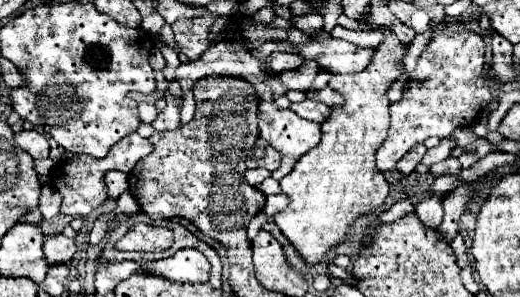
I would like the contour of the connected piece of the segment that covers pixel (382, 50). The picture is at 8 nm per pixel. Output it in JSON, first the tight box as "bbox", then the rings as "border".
{"bbox":[274,27,408,267],"border":[[[382,27],[382,31],[386,37],[384,37],[382,45],[376,47],[374,61],[364,71],[343,76],[334,75],[329,81],[328,85],[346,99],[346,105],[342,109],[330,111],[330,119],[322,123],[322,141],[314,149],[310,149],[310,153],[306,153],[306,157],[302,157],[302,161],[298,161],[296,169],[292,169],[292,173],[288,173],[280,181],[282,193],[288,195],[290,203],[284,211],[274,215],[274,221],[280,227],[280,231],[284,233],[284,237],[294,245],[294,249],[298,251],[298,255],[304,259],[304,263],[308,267],[322,263],[332,247],[336,247],[348,239],[354,221],[362,215],[374,213],[388,197],[390,183],[378,171],[378,167],[374,163],[374,159],[376,159],[374,155],[380,149],[380,145],[384,143],[386,131],[390,125],[390,113],[388,113],[390,101],[386,97],[386,91],[394,83],[394,79],[400,75],[400,71],[396,69],[396,63],[402,61],[408,47],[400,43],[400,39],[396,37],[396,33],[390,27]]]}

